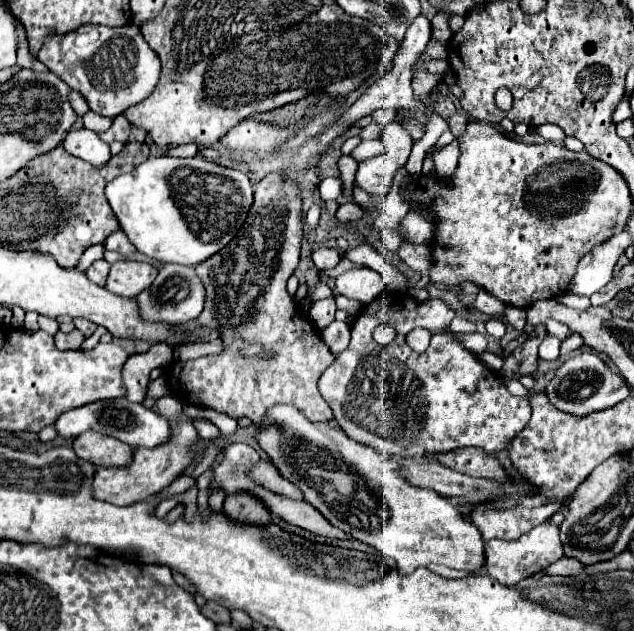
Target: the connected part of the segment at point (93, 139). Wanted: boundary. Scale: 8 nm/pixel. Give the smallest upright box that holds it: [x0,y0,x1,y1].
[62,127,112,165]

